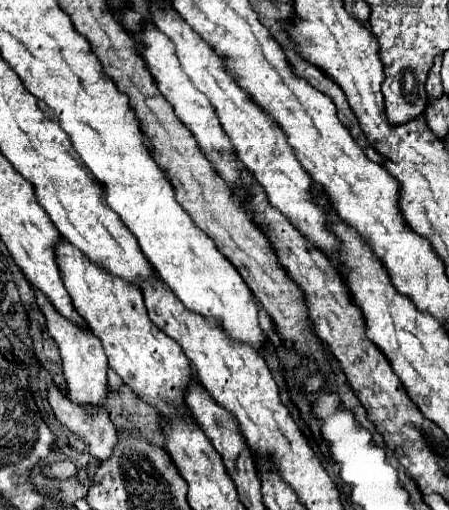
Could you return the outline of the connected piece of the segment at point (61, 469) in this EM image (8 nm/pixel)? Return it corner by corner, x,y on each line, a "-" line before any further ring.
58,461
58,463
46,465
44,473
50,475
50,477
56,477
56,479
66,479
66,477
70,477
70,475
76,473
76,467
70,461

